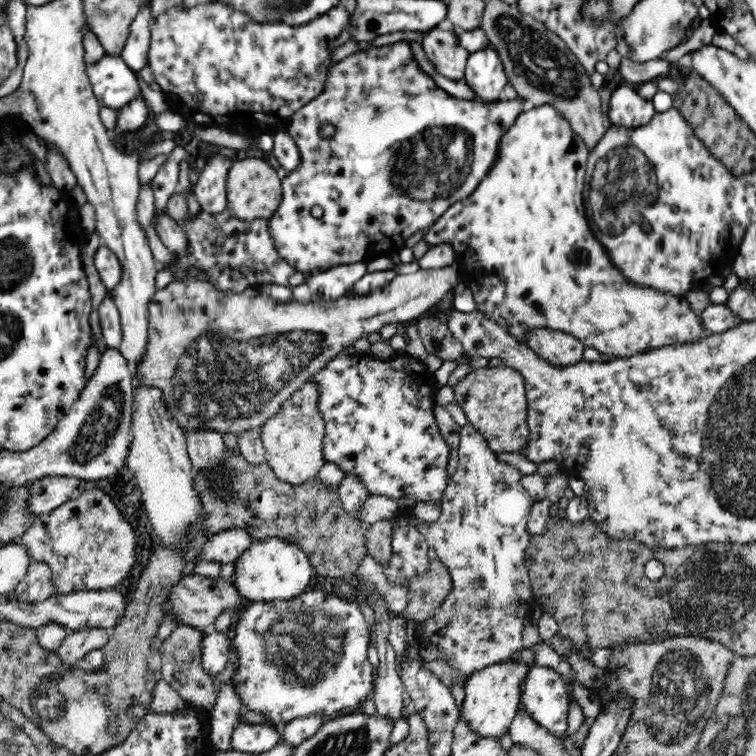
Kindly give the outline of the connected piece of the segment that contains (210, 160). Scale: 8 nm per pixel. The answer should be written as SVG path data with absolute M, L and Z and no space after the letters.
M209 155L204 160L193 192L200 203L201 210L219 213L227 208L226 180L232 159L228 156Z

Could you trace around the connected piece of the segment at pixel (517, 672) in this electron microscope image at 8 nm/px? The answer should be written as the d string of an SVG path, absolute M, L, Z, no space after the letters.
M508 659L477 670L467 677L460 714L466 719L466 725L472 729L472 733L484 738L498 739L509 732L521 704L528 666L528 663Z

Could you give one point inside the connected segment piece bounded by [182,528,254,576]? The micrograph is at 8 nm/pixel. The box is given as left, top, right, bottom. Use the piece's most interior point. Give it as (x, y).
(226, 546)

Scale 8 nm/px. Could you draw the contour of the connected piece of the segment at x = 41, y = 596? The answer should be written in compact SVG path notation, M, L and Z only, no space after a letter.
M32 561L26 577L15 588L18 600L34 604L50 598L56 589L52 578L53 573L45 563Z

